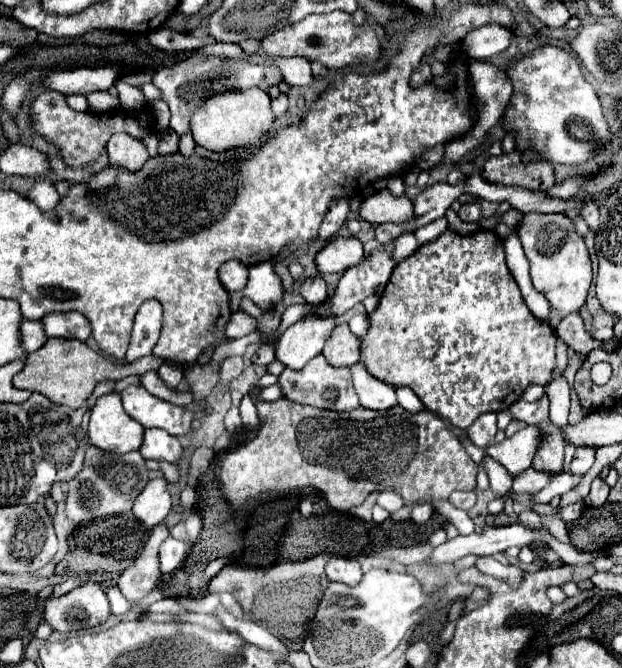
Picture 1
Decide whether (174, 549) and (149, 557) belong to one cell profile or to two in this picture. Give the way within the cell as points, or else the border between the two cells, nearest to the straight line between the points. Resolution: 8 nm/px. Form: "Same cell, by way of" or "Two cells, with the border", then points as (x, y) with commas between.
Two cells, with the border (163, 574), (160, 569), (159, 552), (160, 547), (163, 545), (163, 542), (170, 535)

